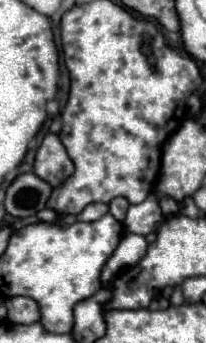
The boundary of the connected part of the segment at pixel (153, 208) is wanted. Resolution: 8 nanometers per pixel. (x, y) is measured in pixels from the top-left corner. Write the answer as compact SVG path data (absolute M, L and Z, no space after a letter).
M151 194L145 202L129 206L127 216L123 220L123 228L125 228L125 232L133 232L133 234L143 234L145 236L161 220L163 220L163 216L161 216L159 200Z

